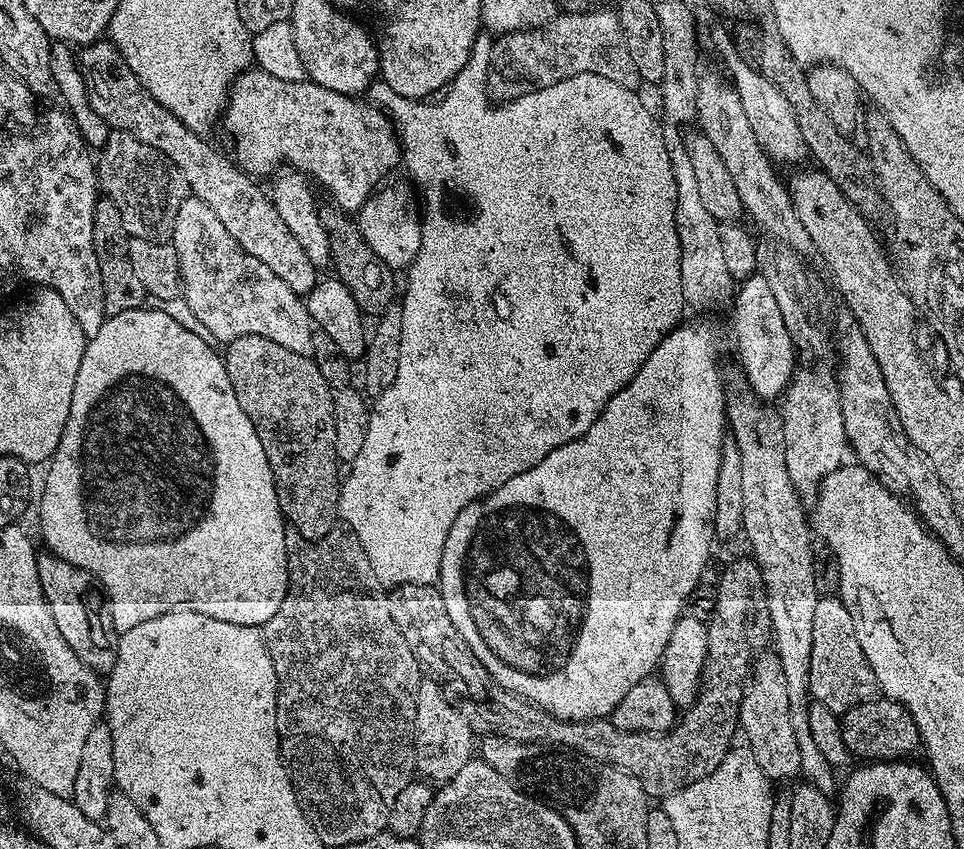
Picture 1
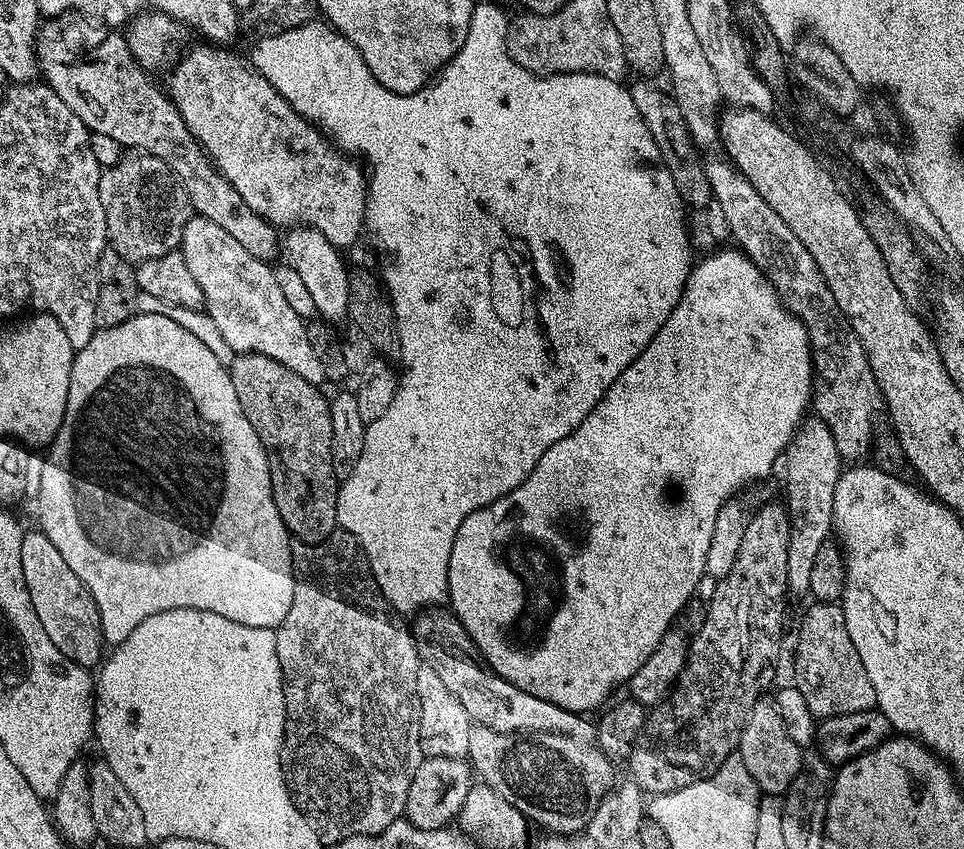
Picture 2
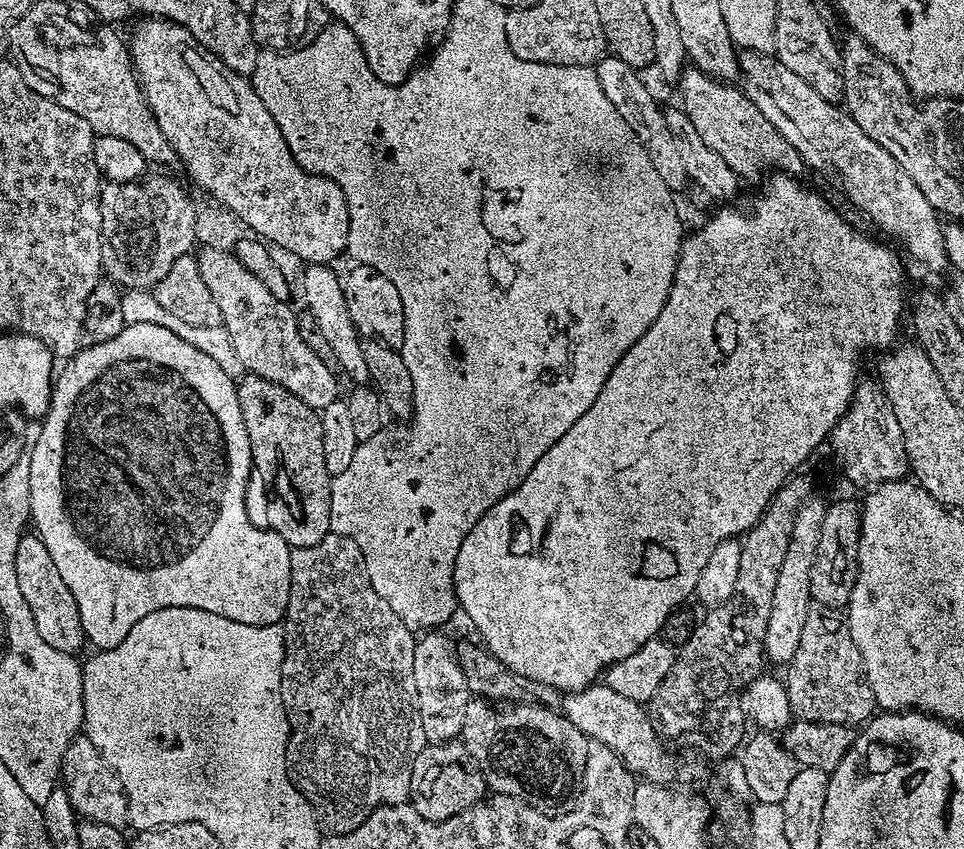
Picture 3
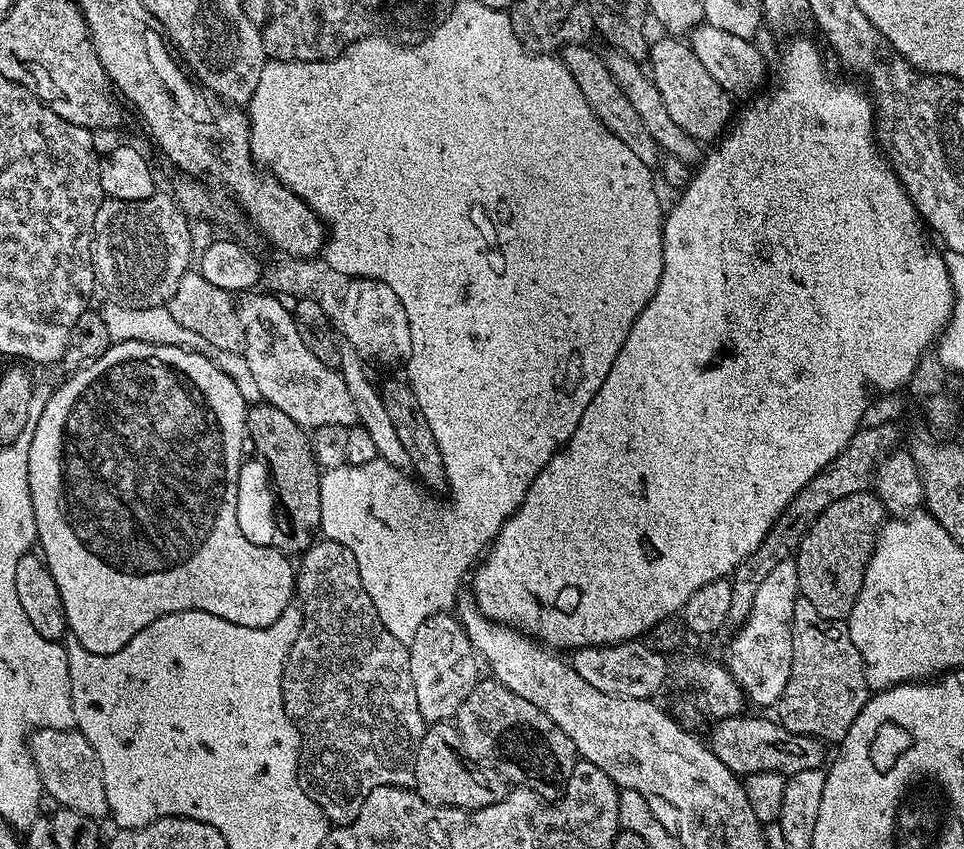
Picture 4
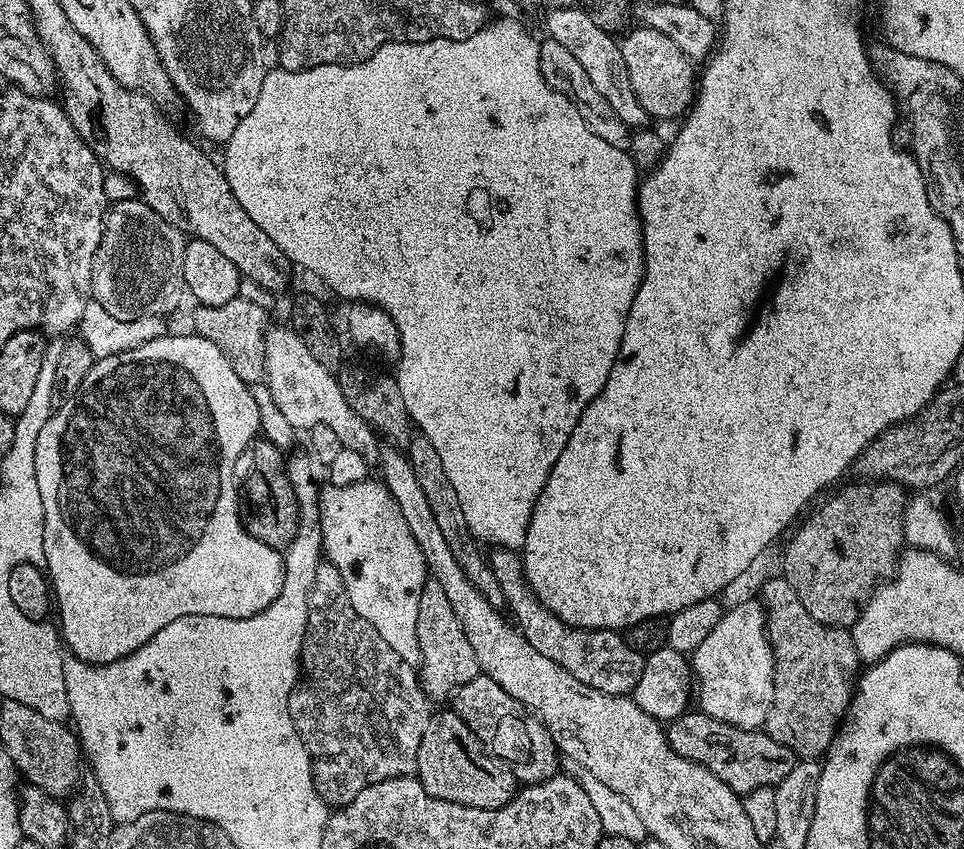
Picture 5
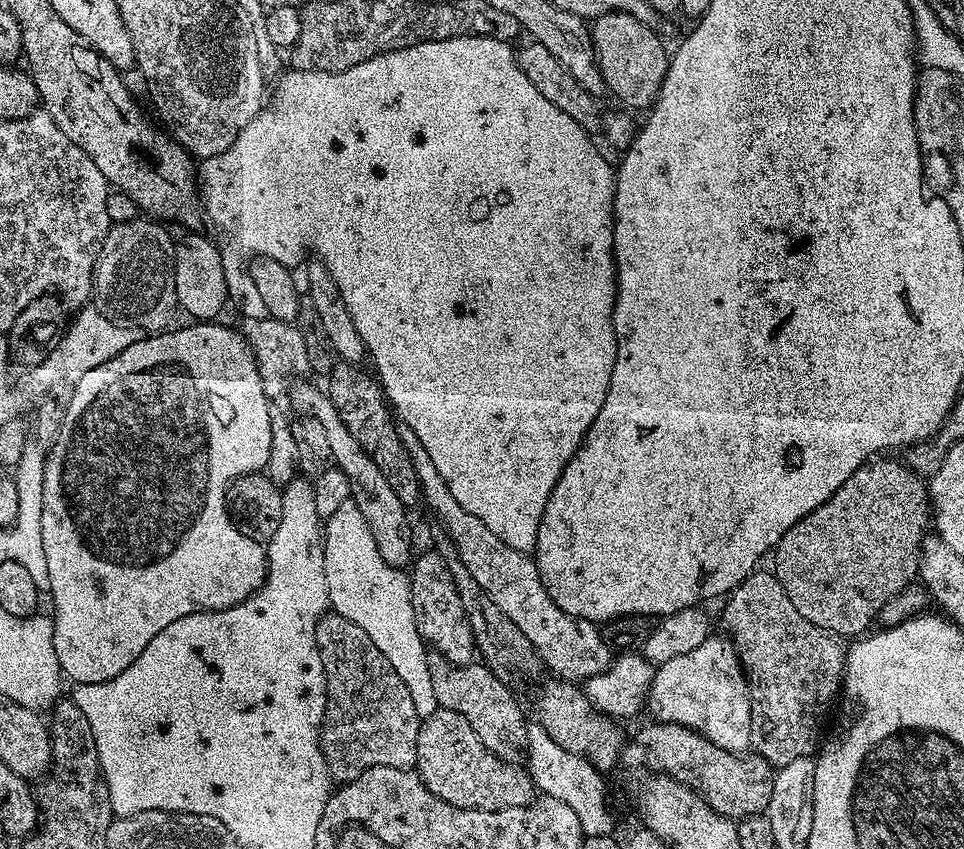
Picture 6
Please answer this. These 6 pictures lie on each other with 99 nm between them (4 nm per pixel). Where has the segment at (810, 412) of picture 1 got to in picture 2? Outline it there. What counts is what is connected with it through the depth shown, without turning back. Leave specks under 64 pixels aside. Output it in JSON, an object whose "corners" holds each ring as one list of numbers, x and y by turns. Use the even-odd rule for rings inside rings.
{"corners":[[819,418,805,419,800,428,794,434,794,438,784,449,782,468,784,464,784,488,788,491,786,507,790,526,790,546,786,558,786,578,788,579,788,591,794,597,805,596,810,593,810,574,814,567,814,558,818,555,818,549,823,544,829,543,833,535,832,515,834,514,834,490,838,486,838,478,842,471,842,461,838,454,838,446,834,446,834,434,823,420]]}

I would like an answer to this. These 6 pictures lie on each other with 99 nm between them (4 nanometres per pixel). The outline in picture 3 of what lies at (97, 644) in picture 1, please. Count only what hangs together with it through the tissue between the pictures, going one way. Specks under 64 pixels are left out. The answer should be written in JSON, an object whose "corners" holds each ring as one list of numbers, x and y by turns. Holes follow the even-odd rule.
{"corners":[[25,534,20,537,14,583,15,591,22,598,26,598,26,606,30,606,30,614,34,614,34,626,38,626,38,634,42,634,42,642,46,642,46,646,54,646,54,650,69,654,79,653,79,648,85,647,78,602,74,602,70,586,66,586,58,565,54,558,50,558,50,550,46,550,46,542,42,542,40,536]]}

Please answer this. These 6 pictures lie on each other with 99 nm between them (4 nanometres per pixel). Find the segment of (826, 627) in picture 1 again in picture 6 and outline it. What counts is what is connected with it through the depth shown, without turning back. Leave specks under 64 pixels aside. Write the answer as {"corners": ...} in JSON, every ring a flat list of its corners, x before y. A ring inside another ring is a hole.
{"corners":[[753,570,737,588,732,589,726,600,728,605,724,608,724,624,728,628,732,628,730,636,736,645,737,652,740,653,740,663,746,673,746,679,752,694,754,712,758,717,758,723,754,728,755,751,763,760,768,760,772,765,779,766,781,764,794,762,798,758,812,756,813,753,821,747,822,739,820,740,820,731,824,728,824,715,831,710,832,699,834,699,839,692,842,692,846,644,841,637,835,636,832,632,823,632,818,626,806,622,806,618,802,618,802,614,798,614,798,609,794,607,794,602,790,602,790,598,786,598,786,590,782,590,782,582,778,582,776,575,771,571,760,571,761,570]]}

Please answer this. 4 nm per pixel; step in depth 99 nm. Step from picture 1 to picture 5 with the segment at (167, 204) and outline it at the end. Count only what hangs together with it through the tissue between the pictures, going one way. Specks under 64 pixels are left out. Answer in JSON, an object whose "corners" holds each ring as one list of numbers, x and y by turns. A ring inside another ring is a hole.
{"corners":[[137,198,135,200,123,200,109,207,104,217,104,233,100,239,100,248,96,251,96,260,92,264,92,296,102,306,102,310,114,314,114,318,122,318,123,320,133,320,134,318,146,318,147,316,163,316,171,317,170,314,180,304,180,299,185,298,186,289,183,278,183,254,186,245,186,237,174,226,170,226,170,222,166,222,166,218,162,218,158,214,154,214,154,210,150,210,150,206,143,200]]}

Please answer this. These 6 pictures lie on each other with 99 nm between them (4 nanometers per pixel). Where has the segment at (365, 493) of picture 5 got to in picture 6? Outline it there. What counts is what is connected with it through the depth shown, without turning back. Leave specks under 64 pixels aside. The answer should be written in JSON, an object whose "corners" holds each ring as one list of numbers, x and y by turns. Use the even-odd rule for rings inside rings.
{"corners":[[351,502,339,506,326,520,324,534,324,561,326,562,326,586,328,602,335,615,354,622,378,646,386,662,402,678,406,690,410,690,414,710,420,717,434,714,437,702,434,686,430,686,428,665,429,645,424,643,414,622,412,605,412,581,407,571,388,564,378,554,378,546,368,529,366,518]]}

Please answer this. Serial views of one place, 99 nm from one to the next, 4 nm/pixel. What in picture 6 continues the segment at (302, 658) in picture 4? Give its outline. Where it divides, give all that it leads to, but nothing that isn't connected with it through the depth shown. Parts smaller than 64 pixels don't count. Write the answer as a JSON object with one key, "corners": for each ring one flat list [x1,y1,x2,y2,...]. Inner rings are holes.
{"corners":[[335,614,321,616,316,641,328,691,320,726,320,749,329,777,341,785,349,784,374,766,415,769,422,717,414,710,410,690,394,674,378,646,354,622]]}

